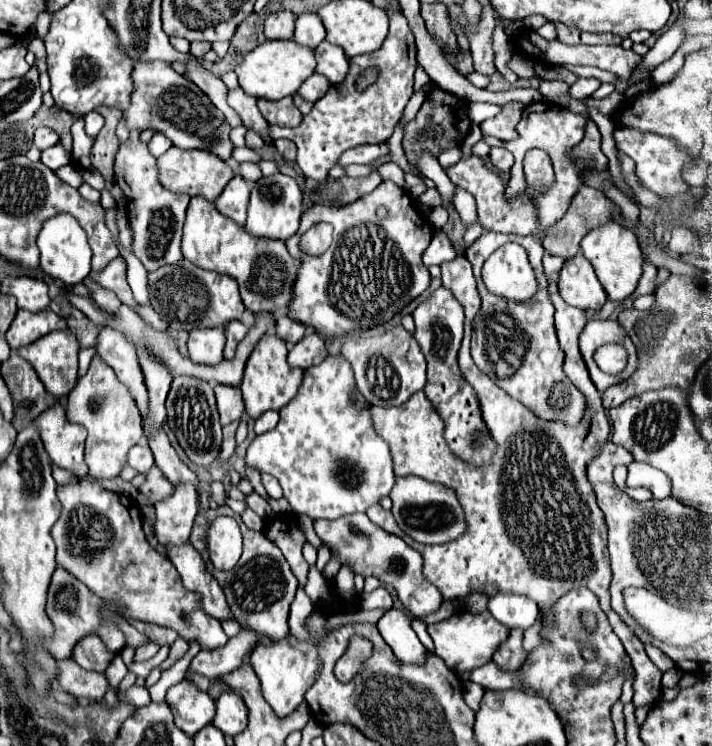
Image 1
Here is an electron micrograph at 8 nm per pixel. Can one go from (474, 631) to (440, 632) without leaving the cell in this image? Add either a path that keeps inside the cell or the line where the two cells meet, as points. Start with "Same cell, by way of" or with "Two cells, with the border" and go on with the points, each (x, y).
Same cell, by way of (457, 631)

